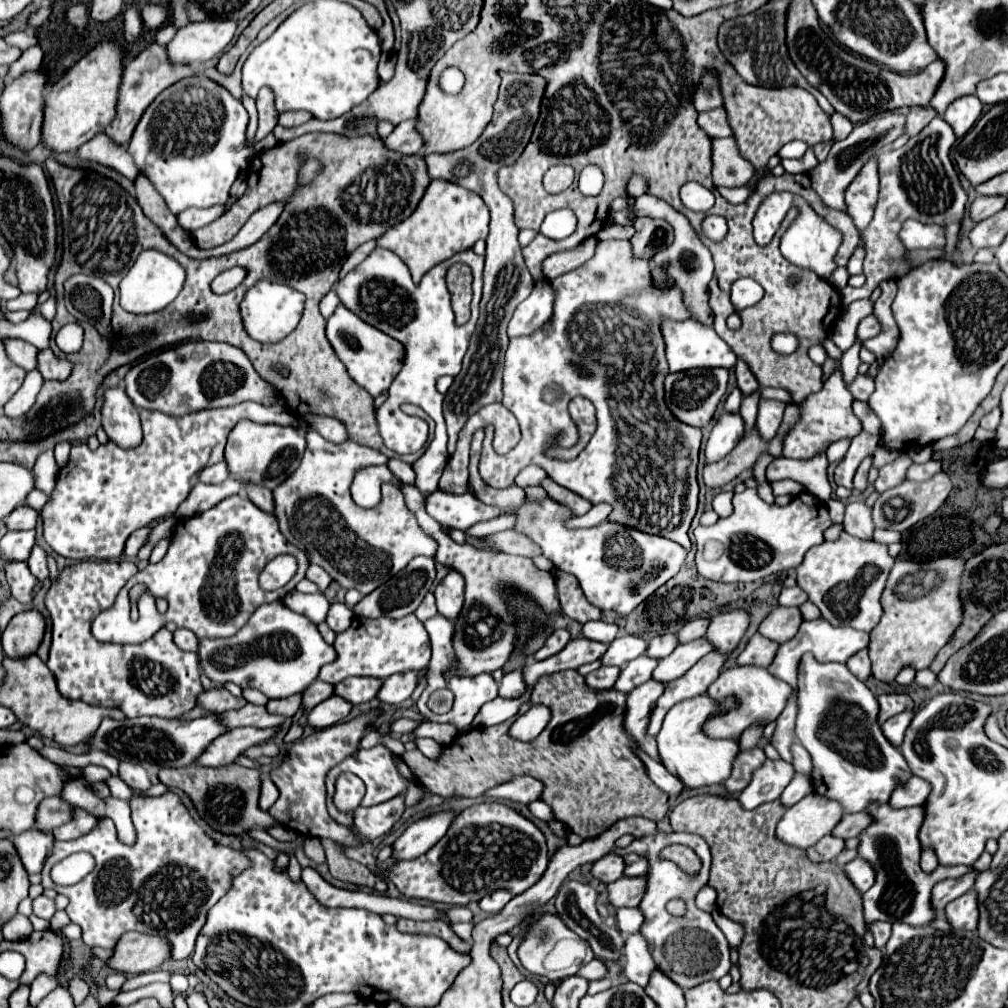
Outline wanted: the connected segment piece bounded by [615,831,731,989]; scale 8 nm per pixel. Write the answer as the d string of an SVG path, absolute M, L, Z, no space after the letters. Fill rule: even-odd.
M655 833L649 837L641 837L635 839L629 847L617 847L615 849L617 855L627 855L627 853L639 853L643 857L649 859L651 869L647 873L649 877L649 885L647 885L647 893L641 901L641 909L645 913L645 923L641 925L641 933L649 943L649 951L657 963L657 967L661 967L661 971L665 975L669 975L679 987L689 989L695 987L703 981L715 979L719 981L723 975L729 973L731 961L729 961L729 943L725 939L725 935L721 933L721 929L713 923L711 915L707 911L701 911L695 905L695 895L707 885L709 881L709 867L711 867L711 853L709 853L709 845L705 843L705 839L701 839L699 835L693 833ZM673 843L681 843L691 847L703 861L701 873L695 877L685 875L673 861L663 859L661 857L661 849ZM673 897L681 897L687 903L687 913L683 917L671 917L665 909L665 903Z

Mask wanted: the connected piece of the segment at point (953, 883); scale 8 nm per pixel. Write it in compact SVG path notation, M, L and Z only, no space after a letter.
M973 869L973 871L965 873L965 875L959 877L959 879L945 879L945 881L941 881L941 883L937 883L937 885L933 887L933 905L935 905L937 913L941 913L947 903L951 903L953 899L957 899L957 897L961 897L963 893L967 893L969 889L973 889L977 875L979 875L979 871Z

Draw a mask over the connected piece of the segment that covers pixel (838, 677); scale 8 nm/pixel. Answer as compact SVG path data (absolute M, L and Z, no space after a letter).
M805 655L799 665L799 713L795 737L813 761L813 777L821 779L823 797L845 805L847 813L865 811L873 803L889 801L891 793L909 781L909 771L901 751L893 747L877 723L879 703L847 665L817 663Z

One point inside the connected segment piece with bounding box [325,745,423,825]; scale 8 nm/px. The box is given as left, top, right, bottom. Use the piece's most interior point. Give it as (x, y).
(375, 766)

